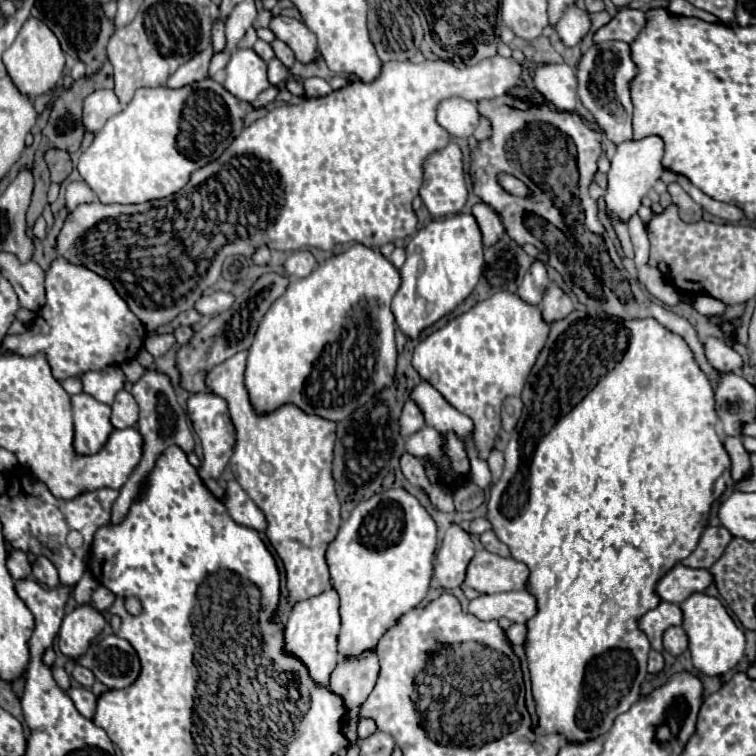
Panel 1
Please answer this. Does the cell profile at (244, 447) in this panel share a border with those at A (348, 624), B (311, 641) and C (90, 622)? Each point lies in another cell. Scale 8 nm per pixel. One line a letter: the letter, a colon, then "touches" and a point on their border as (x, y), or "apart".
A: touches (325, 554)
B: touches (313, 596)
C: apart

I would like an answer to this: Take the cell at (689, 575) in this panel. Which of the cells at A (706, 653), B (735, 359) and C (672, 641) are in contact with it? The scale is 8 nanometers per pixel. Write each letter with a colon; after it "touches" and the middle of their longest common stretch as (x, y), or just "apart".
A: touches (690, 595)
B: apart
C: apart

